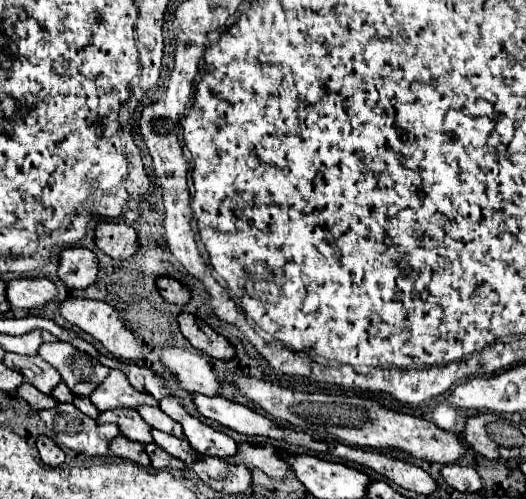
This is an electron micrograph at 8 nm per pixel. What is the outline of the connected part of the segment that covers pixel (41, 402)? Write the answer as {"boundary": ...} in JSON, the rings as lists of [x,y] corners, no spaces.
{"boundary":[[[22,384],[18,388],[18,396],[24,398],[34,410],[44,410],[44,408],[56,408],[56,404],[60,404],[56,398],[52,398],[50,394],[40,392],[38,388],[34,388],[32,384]]]}

